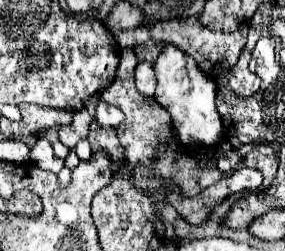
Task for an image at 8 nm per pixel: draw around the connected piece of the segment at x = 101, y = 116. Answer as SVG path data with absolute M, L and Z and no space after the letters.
M98 102L98 106L96 106L96 122L102 128L110 128L110 126L116 128L122 120L124 120L122 110L116 110L116 106L112 106L112 104Z

